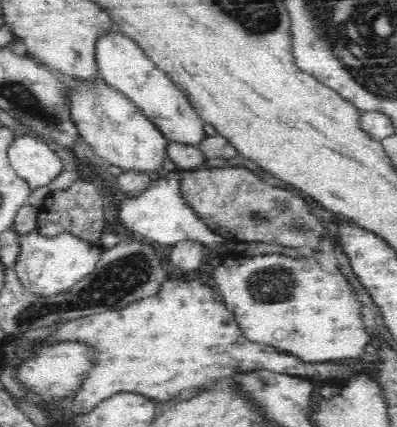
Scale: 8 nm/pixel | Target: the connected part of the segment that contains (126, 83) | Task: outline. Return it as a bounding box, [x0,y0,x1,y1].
[96,35,207,146]

